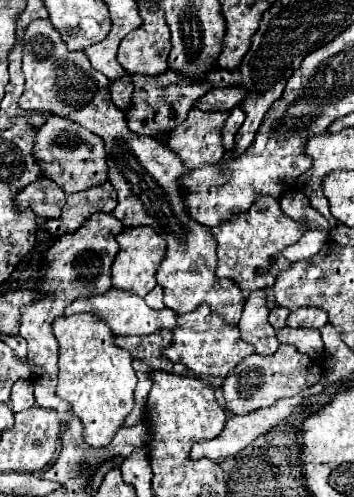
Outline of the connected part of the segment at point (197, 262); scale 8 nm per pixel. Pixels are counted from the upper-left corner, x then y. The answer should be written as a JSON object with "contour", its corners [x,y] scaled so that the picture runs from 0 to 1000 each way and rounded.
{"contour":[[[93,40],[71,56],[65,89],[71,185],[54,197],[54,213],[65,221],[144,225],[195,237],[297,282],[308,362],[336,390],[336,410],[319,423],[319,435],[359,459],[427,455],[472,487],[472,515],[444,543],[444,571],[460,575],[466,616],[506,632],[528,632],[568,612],[585,612],[596,628],[641,644],[641,652],[669,652],[692,600],[658,563],[607,555],[613,483],[602,463],[545,443],[523,419],[511,354],[540,350],[545,342],[444,278],[364,266],[353,229],[314,205],[308,157],[285,153],[285,145],[251,129],[240,105],[195,105],[172,68],[138,40]]]}

